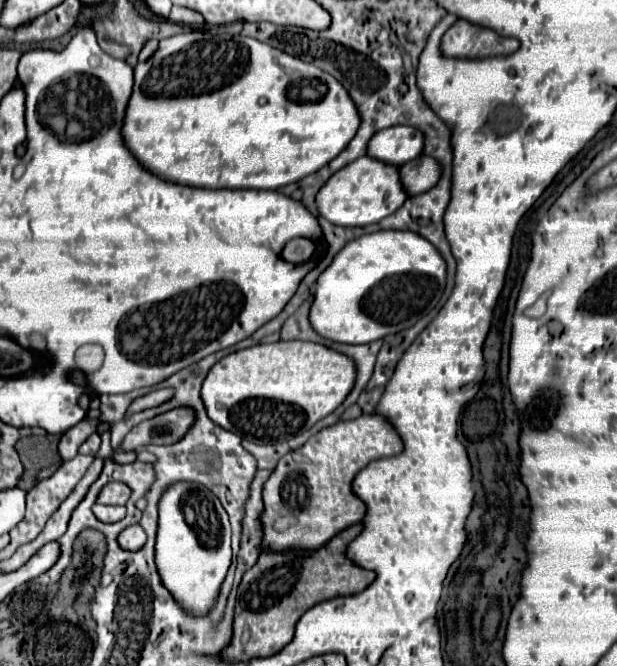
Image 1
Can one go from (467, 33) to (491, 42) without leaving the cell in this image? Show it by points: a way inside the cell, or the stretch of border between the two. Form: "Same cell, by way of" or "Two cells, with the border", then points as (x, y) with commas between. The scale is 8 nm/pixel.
Same cell, by way of (479, 38)

